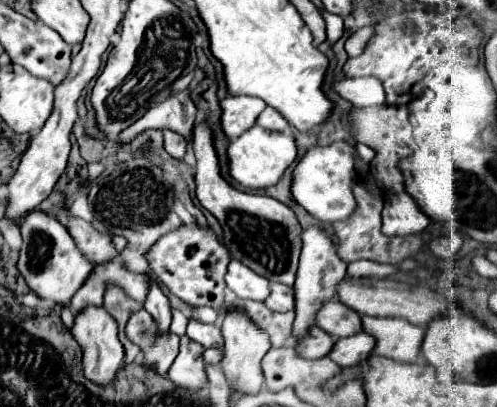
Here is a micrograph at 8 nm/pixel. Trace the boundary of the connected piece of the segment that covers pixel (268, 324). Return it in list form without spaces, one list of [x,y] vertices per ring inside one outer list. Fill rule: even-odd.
[[[234,299],[230,303],[224,303],[224,309],[220,311],[220,319],[226,315],[226,311],[246,311],[258,327],[270,337],[272,345],[288,345],[292,339],[292,325],[294,325],[294,311],[288,313],[276,313],[266,309],[264,303],[258,301],[244,301],[244,299]]]

